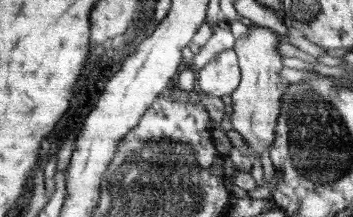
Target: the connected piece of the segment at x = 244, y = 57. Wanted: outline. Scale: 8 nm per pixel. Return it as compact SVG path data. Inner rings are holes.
M265 26L249 27L246 40L239 40L234 45L234 52L239 56L241 81L240 86L232 94L231 114L232 130L236 130L243 136L245 144L251 148L257 158L261 158L275 140L275 125L277 117L281 113L281 97L285 93L285 87L290 84L283 84L280 70L283 69L281 56L275 49L279 37L273 30Z

